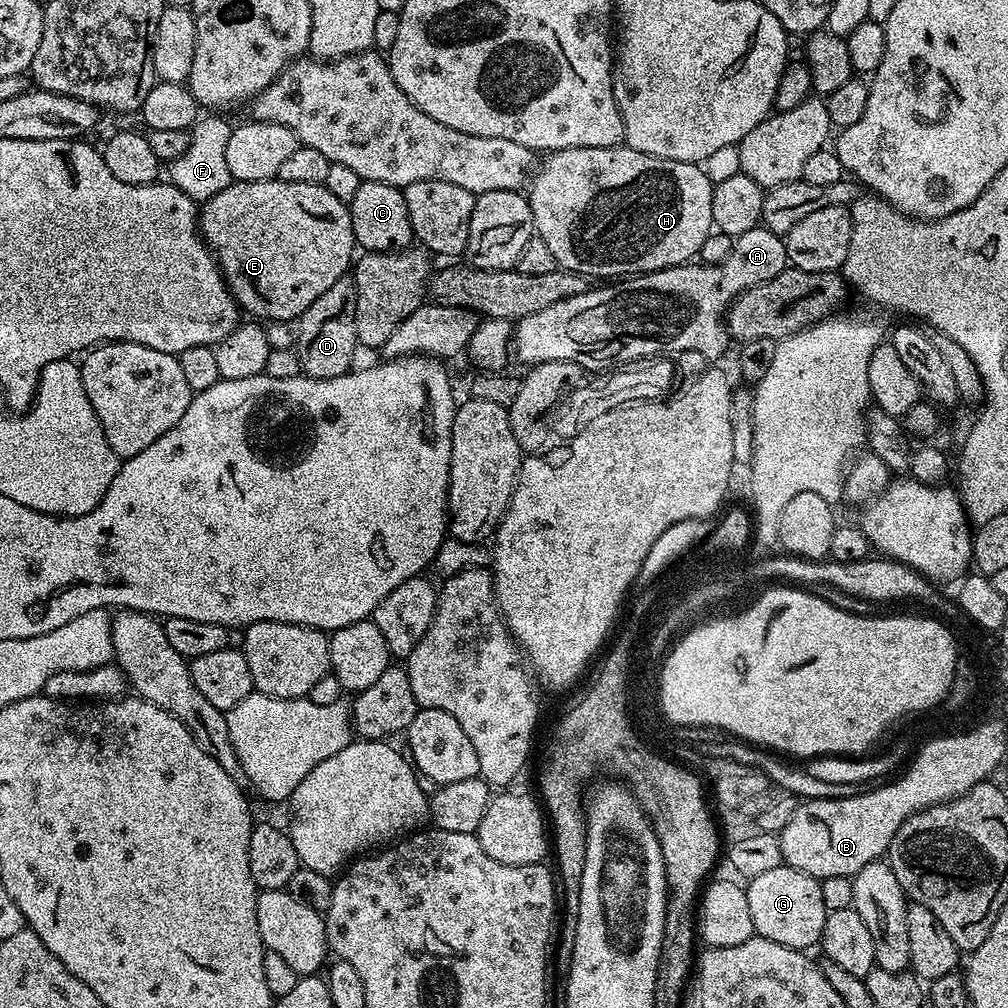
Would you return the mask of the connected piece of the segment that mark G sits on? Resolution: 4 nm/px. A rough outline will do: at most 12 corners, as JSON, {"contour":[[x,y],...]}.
{"contour":[[781,866],[747,881],[755,935],[820,944],[817,877]]}

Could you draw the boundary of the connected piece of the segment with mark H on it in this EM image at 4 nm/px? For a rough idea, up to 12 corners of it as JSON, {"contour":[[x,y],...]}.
{"contour":[[547,153],[538,235],[579,276],[687,265],[699,163]]}

